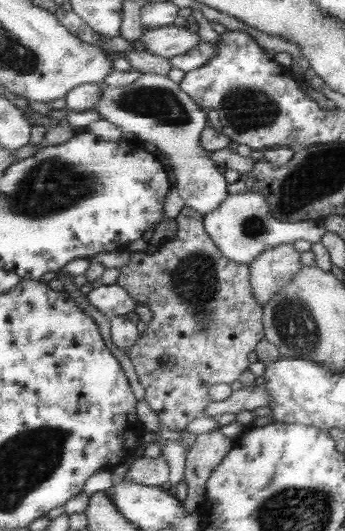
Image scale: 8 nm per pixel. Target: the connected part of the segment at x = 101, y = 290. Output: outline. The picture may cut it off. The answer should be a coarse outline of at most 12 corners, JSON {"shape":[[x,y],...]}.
{"shape":[[117,282],[98,284],[87,300],[108,318],[138,302]]}

